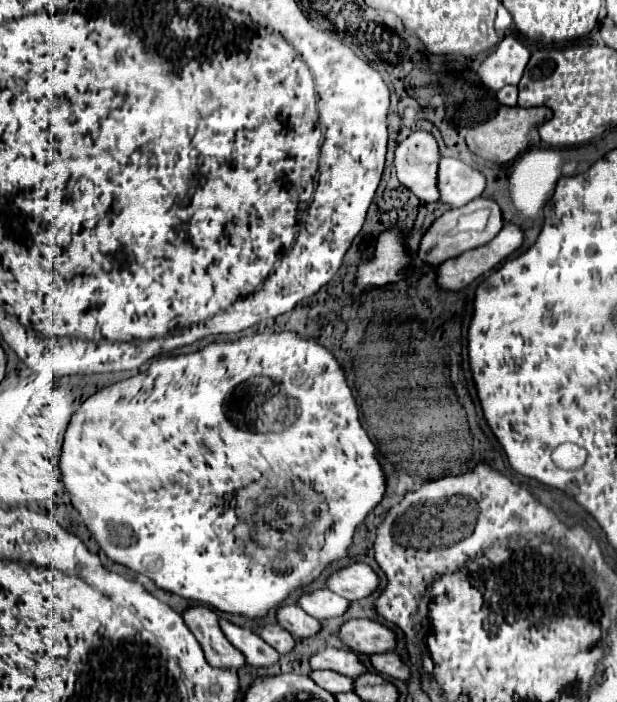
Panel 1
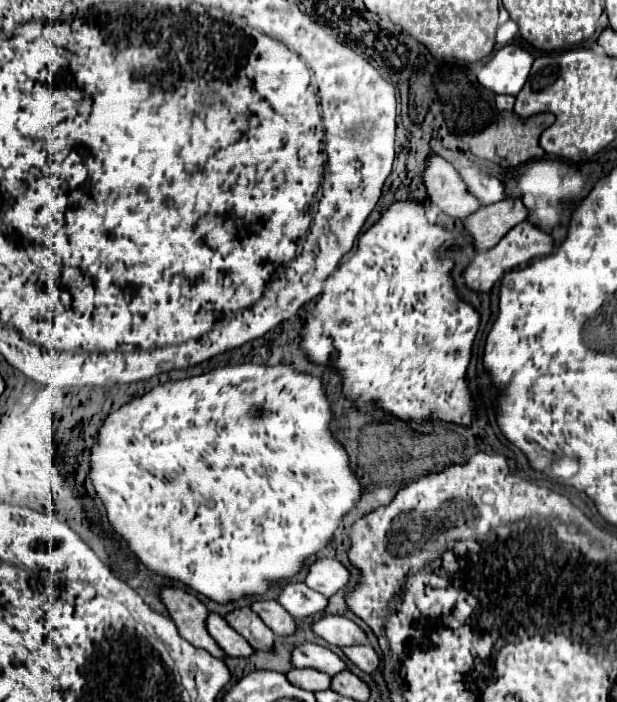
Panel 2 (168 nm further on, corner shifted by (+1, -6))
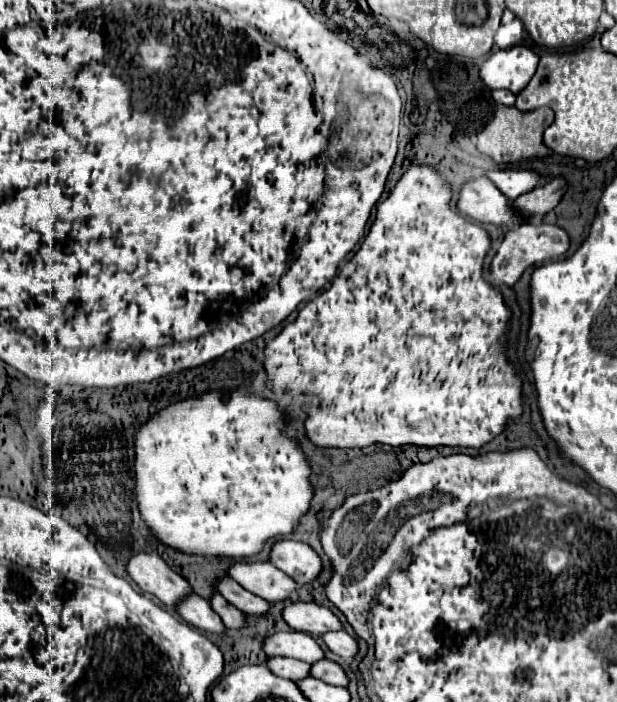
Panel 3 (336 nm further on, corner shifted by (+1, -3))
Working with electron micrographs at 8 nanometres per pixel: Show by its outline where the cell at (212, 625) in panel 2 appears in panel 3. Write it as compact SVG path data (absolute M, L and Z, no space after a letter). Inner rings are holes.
M189 595L183 599L183 603L177 607L179 615L193 627L207 631L207 633L227 633L227 627L223 625L223 621L219 619L219 615L211 609L211 605L207 605L205 599L201 599L199 595Z

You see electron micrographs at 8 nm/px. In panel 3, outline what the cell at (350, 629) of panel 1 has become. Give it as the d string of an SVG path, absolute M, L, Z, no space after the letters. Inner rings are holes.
M291 601L283 609L283 619L291 629L303 631L309 635L325 635L329 631L343 631L339 617L323 605Z

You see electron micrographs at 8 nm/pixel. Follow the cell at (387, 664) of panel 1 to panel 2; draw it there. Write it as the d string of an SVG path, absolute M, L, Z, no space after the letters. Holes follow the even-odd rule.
M363 644L363 646L347 646L343 648L343 654L363 672L371 674L375 668L379 668L381 660L375 654L375 650L371 648L371 644Z

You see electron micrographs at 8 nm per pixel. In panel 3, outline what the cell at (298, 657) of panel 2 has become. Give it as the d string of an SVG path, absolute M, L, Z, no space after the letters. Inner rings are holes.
M281 631L271 635L265 641L265 651L269 653L269 657L291 657L311 665L325 659L319 643L311 635L299 631Z

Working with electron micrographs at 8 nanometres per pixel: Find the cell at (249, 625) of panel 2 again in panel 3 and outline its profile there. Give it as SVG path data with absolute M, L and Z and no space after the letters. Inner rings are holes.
M213 593L211 607L223 619L223 623L225 623L227 629L241 629L243 625L247 625L247 617L243 615L243 611L239 611L231 603L227 603L219 593Z

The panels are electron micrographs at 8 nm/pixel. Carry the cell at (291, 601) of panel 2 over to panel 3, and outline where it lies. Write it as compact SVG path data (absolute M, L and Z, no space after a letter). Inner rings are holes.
M237 563L229 569L229 575L269 603L289 601L297 595L297 583L271 563Z

